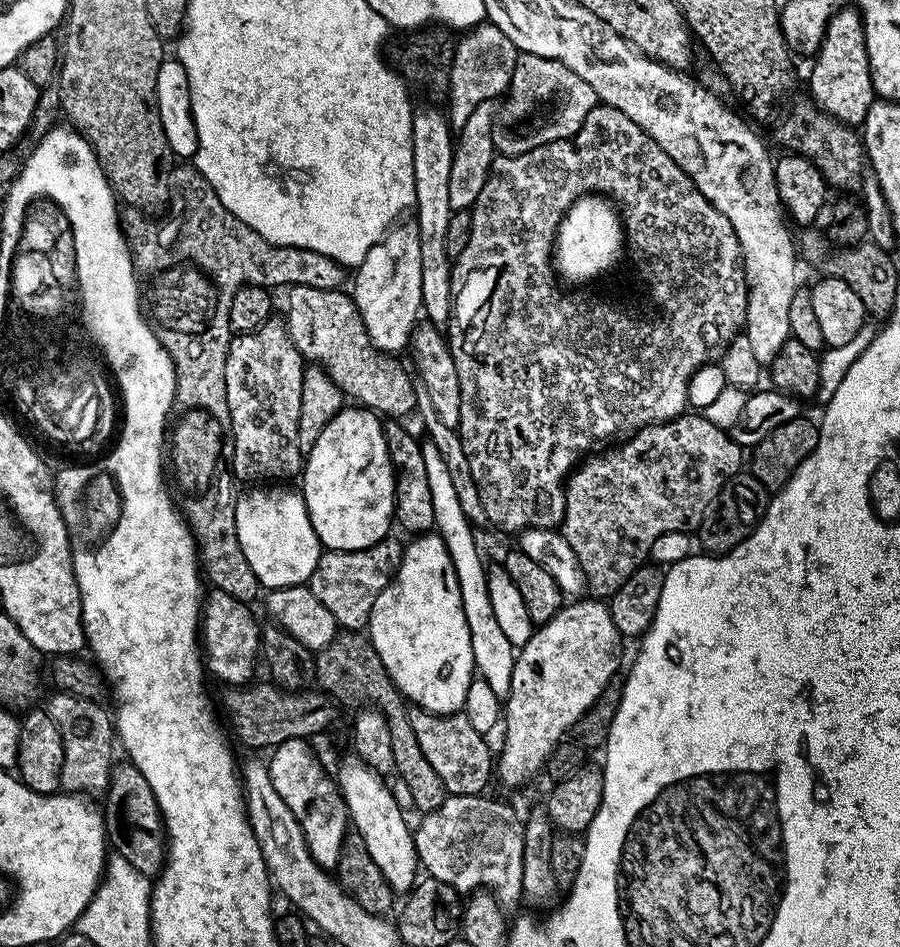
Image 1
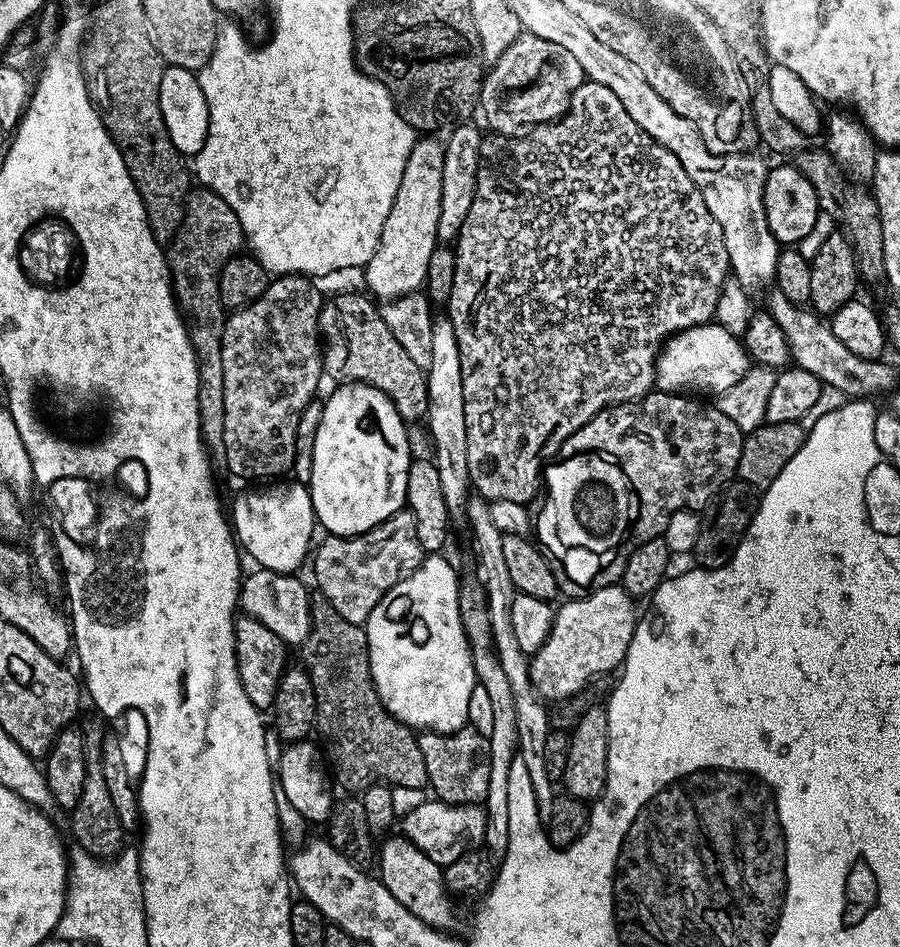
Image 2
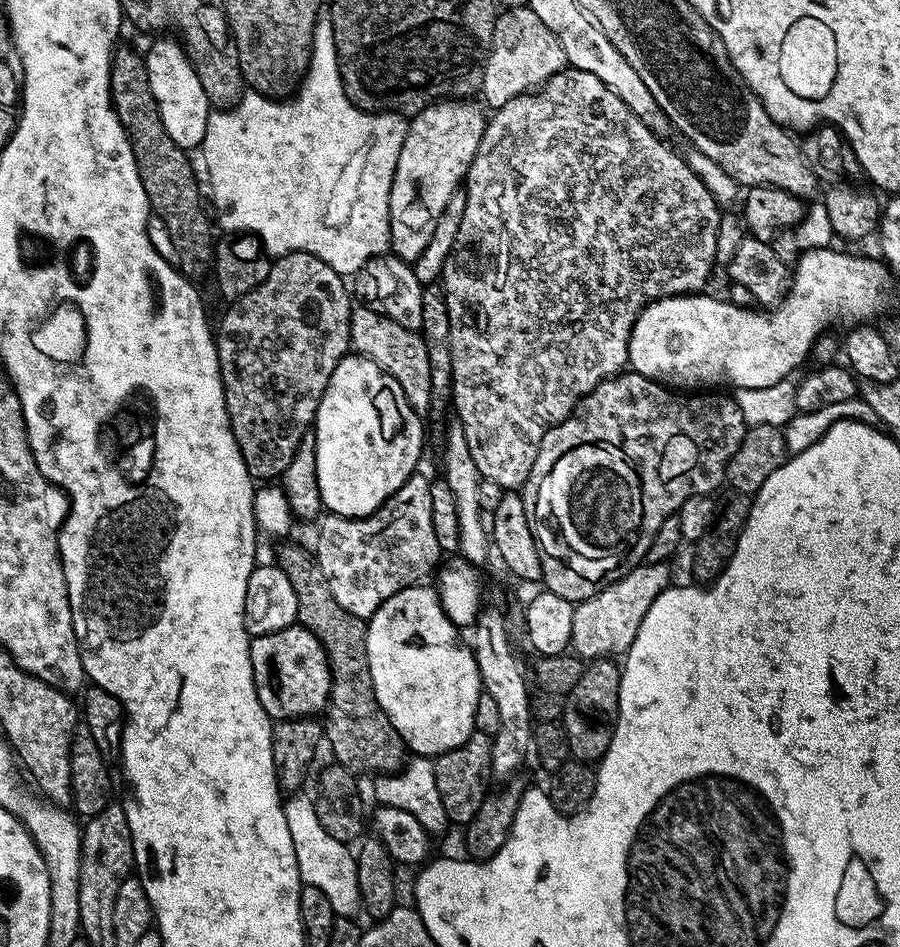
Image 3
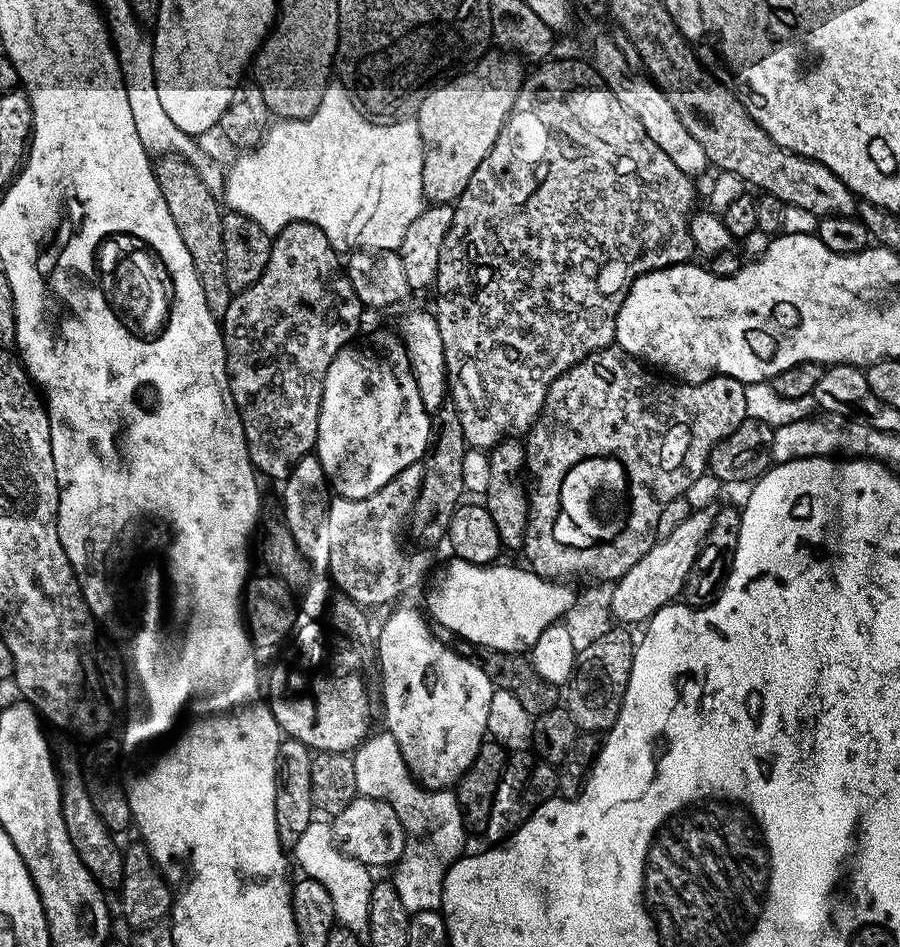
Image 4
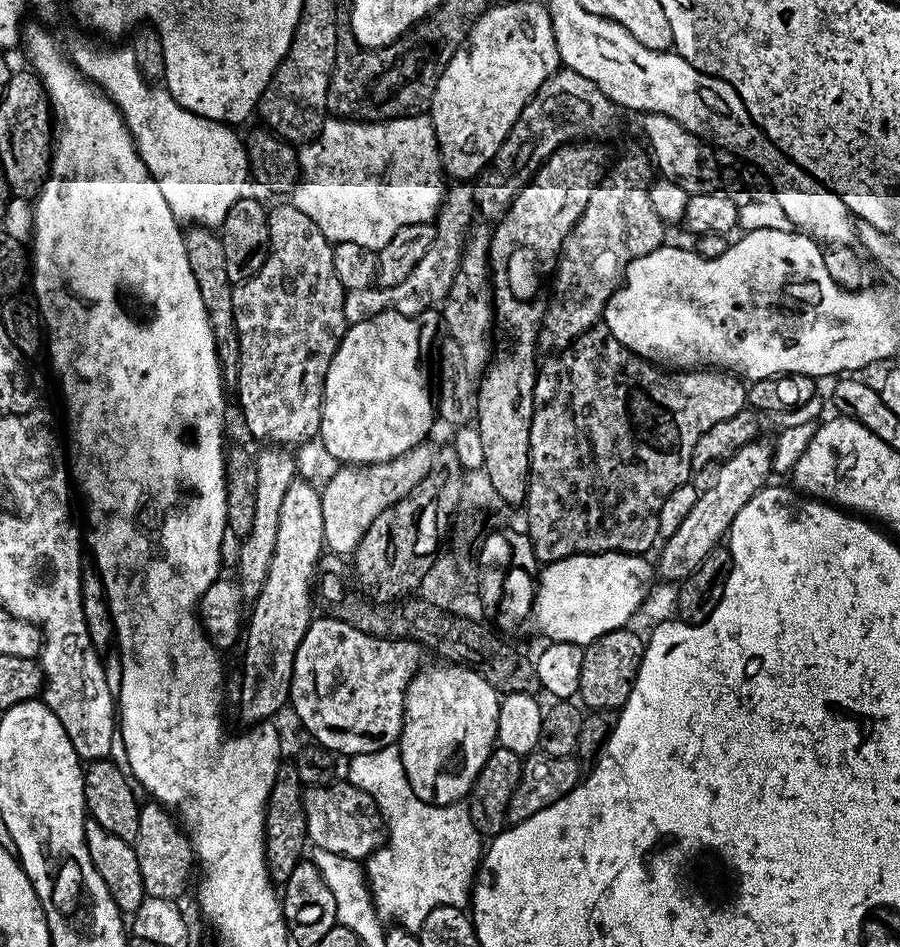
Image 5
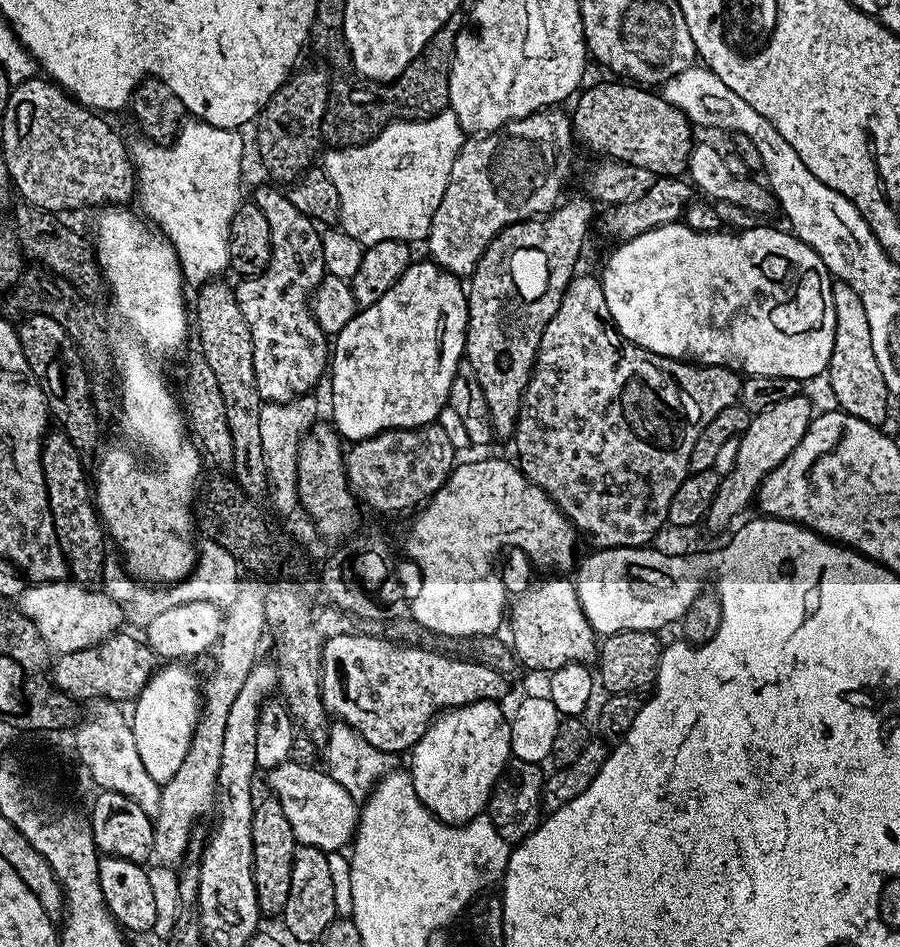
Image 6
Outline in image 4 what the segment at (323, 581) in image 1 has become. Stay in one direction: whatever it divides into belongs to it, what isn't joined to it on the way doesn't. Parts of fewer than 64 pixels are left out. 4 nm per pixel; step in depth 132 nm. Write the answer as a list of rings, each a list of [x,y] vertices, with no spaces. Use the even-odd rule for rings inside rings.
[[[423,463],[406,466],[382,490],[370,494],[366,498],[346,498],[336,496],[328,501],[328,545],[330,558],[328,559],[327,575],[333,584],[345,592],[355,604],[369,606],[368,604],[388,604],[391,600],[399,598],[403,592],[416,588],[425,583],[426,577],[433,571],[434,563],[424,552],[411,552],[400,541],[400,527],[405,527],[406,521],[411,517],[412,507],[420,493],[422,478],[424,477]]]

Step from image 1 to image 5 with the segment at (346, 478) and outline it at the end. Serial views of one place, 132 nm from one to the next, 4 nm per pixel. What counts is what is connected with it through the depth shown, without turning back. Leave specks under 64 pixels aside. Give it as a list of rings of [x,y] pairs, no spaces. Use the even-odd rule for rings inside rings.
[[[391,310],[358,322],[344,333],[330,370],[326,370],[319,435],[341,465],[386,462],[429,439],[428,431],[434,421],[434,392],[428,389],[428,351],[436,336],[436,324],[428,319],[405,319],[402,323],[399,313]]]

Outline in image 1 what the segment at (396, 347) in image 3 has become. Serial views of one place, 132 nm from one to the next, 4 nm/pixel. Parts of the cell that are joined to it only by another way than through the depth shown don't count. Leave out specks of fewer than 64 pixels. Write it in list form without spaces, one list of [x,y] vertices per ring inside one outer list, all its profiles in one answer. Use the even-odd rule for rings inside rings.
[[[293,284],[287,292],[286,327],[294,346],[304,355],[305,361],[323,368],[349,401],[371,408],[381,417],[400,420],[417,409],[418,390],[413,375],[396,361],[399,359],[395,355],[373,346],[356,303],[347,291],[318,290],[314,286]]]

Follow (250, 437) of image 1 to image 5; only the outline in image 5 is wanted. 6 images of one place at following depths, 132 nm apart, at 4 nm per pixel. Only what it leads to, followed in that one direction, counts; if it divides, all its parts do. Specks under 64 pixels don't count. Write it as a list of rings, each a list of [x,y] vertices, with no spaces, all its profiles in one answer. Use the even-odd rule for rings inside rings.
[[[284,202],[284,204],[278,205],[277,208],[274,208],[274,206],[269,207],[268,225],[270,226],[270,246],[262,270],[254,278],[247,280],[243,286],[236,286],[232,289],[234,322],[236,323],[236,333],[240,339],[240,374],[234,386],[236,390],[240,390],[240,412],[244,415],[244,424],[248,427],[249,434],[256,440],[264,440],[263,443],[270,446],[294,448],[320,435],[326,370],[330,370],[330,362],[334,358],[344,333],[348,331],[350,325],[343,314],[344,287],[342,282],[338,282],[338,278],[334,274],[334,254],[332,253],[334,245],[325,236],[320,225],[316,224],[306,214],[302,214],[302,210],[295,208],[291,202]]]

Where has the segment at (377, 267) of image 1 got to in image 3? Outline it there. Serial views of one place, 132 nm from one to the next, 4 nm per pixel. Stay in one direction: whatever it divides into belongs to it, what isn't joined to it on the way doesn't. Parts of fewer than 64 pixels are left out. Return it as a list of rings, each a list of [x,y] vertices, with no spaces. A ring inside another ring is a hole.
[[[449,98],[423,108],[417,116],[408,120],[408,132],[404,136],[402,150],[398,154],[398,166],[392,179],[388,215],[390,248],[402,260],[415,262],[422,250],[426,250],[426,245],[434,235],[434,226],[438,218],[442,218],[442,210],[446,210],[446,202],[450,202],[453,194],[465,183],[468,167],[472,165],[474,154],[482,142],[486,123],[485,109],[479,103],[472,103],[476,102],[468,98]]]

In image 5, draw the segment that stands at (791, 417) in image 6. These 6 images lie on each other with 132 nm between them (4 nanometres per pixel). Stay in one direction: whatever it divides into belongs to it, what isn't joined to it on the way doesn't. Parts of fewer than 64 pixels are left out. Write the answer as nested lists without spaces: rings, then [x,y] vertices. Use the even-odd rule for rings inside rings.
[[[757,438],[749,442],[742,450],[735,452],[730,459],[722,463],[722,475],[719,484],[710,490],[700,493],[698,502],[694,502],[690,514],[686,514],[682,526],[674,530],[674,534],[663,541],[664,549],[660,552],[658,562],[659,575],[668,580],[682,582],[692,572],[699,568],[700,563],[729,535],[734,518],[738,518],[738,510],[754,498],[760,489],[769,483],[768,475],[773,475],[772,466],[773,445],[763,444],[763,439]]]

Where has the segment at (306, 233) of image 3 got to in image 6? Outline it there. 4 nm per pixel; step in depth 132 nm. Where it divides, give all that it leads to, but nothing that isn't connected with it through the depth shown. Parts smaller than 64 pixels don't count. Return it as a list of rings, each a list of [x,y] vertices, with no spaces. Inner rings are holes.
[[[451,110],[439,112],[434,118],[429,120],[398,120],[395,124],[388,124],[382,129],[373,140],[367,140],[365,144],[355,146],[336,146],[331,150],[323,153],[324,161],[322,167],[330,182],[334,182],[334,190],[338,190],[338,202],[340,203],[339,227],[344,229],[350,238],[358,238],[362,245],[377,244],[387,240],[403,240],[413,242],[412,240],[423,241],[430,230],[430,222],[434,218],[434,210],[438,210],[438,202],[442,202],[442,194],[446,194],[446,182],[450,182],[450,170],[454,170],[454,158],[458,158],[460,148],[463,146],[466,134],[458,122],[458,118]]]

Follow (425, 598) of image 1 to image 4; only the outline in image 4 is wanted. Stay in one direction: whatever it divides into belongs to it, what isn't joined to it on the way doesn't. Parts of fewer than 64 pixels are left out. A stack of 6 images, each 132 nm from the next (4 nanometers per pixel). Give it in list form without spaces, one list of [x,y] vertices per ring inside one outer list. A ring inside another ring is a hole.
[[[400,608],[397,612],[392,612],[385,618],[384,625],[380,628],[380,680],[384,683],[384,720],[388,723],[385,724],[386,730],[394,736],[394,741],[398,744],[398,749],[401,751],[406,766],[424,787],[428,789],[447,789],[449,786],[455,785],[460,775],[470,766],[470,762],[474,762],[478,750],[484,745],[488,730],[486,717],[490,715],[490,698],[494,689],[490,678],[486,678],[486,674],[475,660],[469,660],[468,657],[461,656],[455,647],[447,648],[432,633],[431,627],[433,628],[433,625],[426,619],[425,613],[423,611],[421,613],[415,612],[412,608]]]

